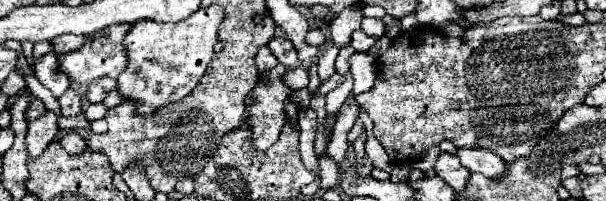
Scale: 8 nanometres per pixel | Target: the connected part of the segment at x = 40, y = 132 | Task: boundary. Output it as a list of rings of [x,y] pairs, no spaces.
[[[54,111],[32,121],[28,125],[28,135],[26,135],[26,147],[30,157],[40,157],[40,153],[44,153],[48,143],[56,139],[58,131],[60,127],[58,127],[58,117]]]

